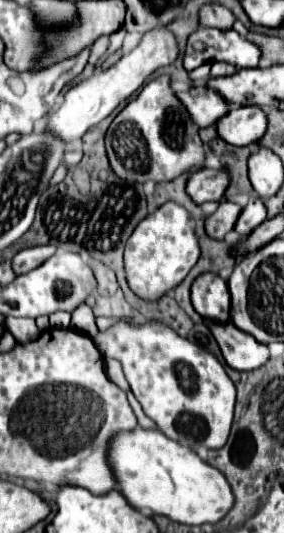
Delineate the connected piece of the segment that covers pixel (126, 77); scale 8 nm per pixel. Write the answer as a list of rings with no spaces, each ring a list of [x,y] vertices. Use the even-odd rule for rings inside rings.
[[[165,26],[161,28],[153,28],[151,32],[147,32],[141,42],[137,44],[135,50],[131,50],[129,54],[125,54],[115,66],[111,66],[109,70],[101,70],[97,74],[93,74],[91,78],[79,82],[77,86],[73,86],[67,94],[63,104],[53,112],[47,130],[51,130],[53,134],[61,136],[67,144],[75,138],[81,138],[91,126],[99,124],[103,118],[107,118],[121,102],[125,102],[133,92],[137,92],[143,82],[159,68],[165,68],[169,64],[173,64],[179,56],[179,46],[177,40],[173,36],[173,32],[169,32]]]

